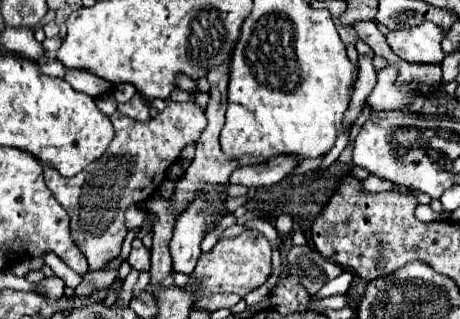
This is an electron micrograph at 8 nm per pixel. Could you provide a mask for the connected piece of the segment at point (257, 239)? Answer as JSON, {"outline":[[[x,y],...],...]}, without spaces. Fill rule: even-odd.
{"outline":[[[243,231],[235,239],[223,239],[217,241],[211,253],[205,253],[199,257],[197,267],[191,273],[191,285],[187,285],[187,293],[191,293],[193,301],[199,301],[199,297],[207,297],[213,293],[237,293],[239,297],[245,297],[255,287],[261,287],[269,275],[273,273],[271,267],[271,245],[259,231]]]}

